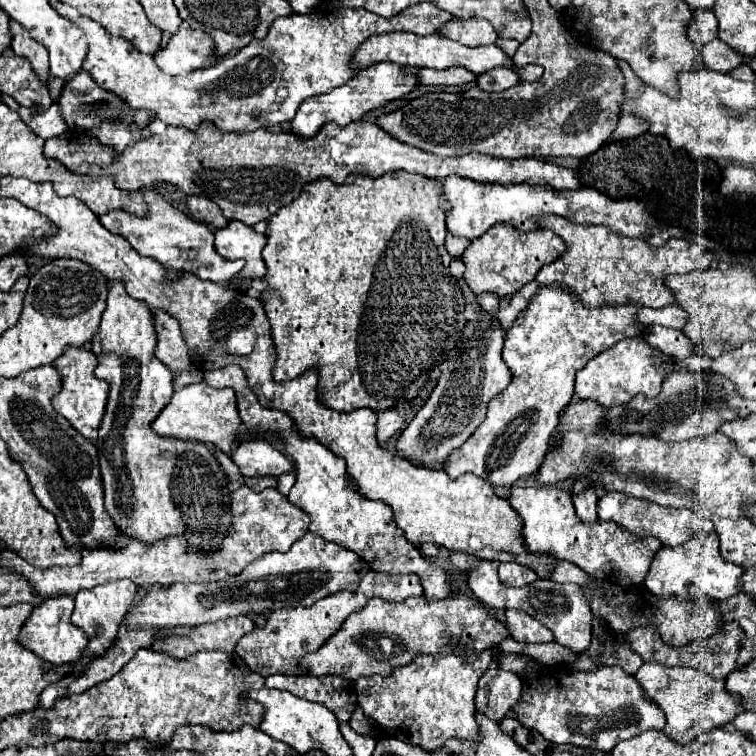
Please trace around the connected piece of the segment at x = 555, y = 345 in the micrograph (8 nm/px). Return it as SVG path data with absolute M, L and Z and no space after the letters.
M561 285L541 287L537 297L531 299L525 313L519 315L519 319L513 323L513 327L505 335L505 347L503 347L503 361L507 363L513 379L511 385L489 401L487 417L477 427L477 431L465 441L463 447L451 453L451 457L445 461L443 469L451 479L461 477L463 473L475 473L477 477L489 481L489 485L513 485L517 479L531 475L539 469L543 463L543 455L549 449L549 437L555 431L559 423L559 413L567 407L567 403L573 397L575 391L575 373L585 367L589 359L593 359L597 353L605 351L607 347L613 347L617 341L641 335L645 327L641 327L635 321L635 313L641 305L627 303L627 305L615 305L615 307L585 307L581 305L569 291L563 291Z

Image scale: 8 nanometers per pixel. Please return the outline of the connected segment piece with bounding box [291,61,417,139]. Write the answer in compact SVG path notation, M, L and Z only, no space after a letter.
M375 63L367 69L361 69L353 79L349 79L349 83L335 87L333 91L313 97L313 99L305 99L305 103L301 103L301 107L297 109L297 115L291 119L291 131L297 137L313 137L317 135L317 131L327 123L327 121L335 121L337 125L345 127L351 121L361 119L367 111L385 105L387 101L399 99L403 95L407 95L413 87L417 85L417 79L413 77L411 71L401 71L401 67L397 63Z

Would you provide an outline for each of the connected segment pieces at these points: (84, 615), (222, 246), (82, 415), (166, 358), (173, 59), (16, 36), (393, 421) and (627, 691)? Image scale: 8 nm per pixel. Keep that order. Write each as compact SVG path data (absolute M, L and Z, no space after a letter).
M123 579L119 583L103 583L103 585L97 585L93 589L83 589L75 595L75 611L71 615L71 621L79 629L83 629L89 637L89 645L87 645L85 653L103 655L111 647L113 639L117 637L117 627L123 621L129 605L133 603L137 589L139 587L133 581Z
M229 221L225 229L215 231L215 249L221 257L237 257L245 261L241 273L237 273L229 283L235 289L243 289L243 281L261 279L265 275L265 263L261 249L265 247L267 237L255 233L249 225Z
M69 347L61 359L55 361L55 365L61 369L61 391L53 399L53 407L57 413L61 413L85 439L91 443L97 441L97 429L101 425L101 419L105 415L107 397L109 397L109 385L103 379L97 379L93 375L97 367L97 357L91 349L85 347Z
M153 309L155 327L157 327L157 357L173 371L183 373L191 369L189 351L181 335L179 323L165 311Z
M181 25L169 43L161 47L153 57L155 63L169 75L181 75L199 67L213 65L213 39L191 27Z
M11 21L9 23L13 41L11 41L11 49L15 55L25 57L31 65L35 75L39 77L41 83L47 83L49 79L49 57L47 57L47 49L41 47L41 43L37 43L29 31L25 31L25 27L21 27L21 23Z
M379 413L377 415L377 441L385 443L391 439L403 425L403 415L401 413Z
M533 661L531 675L521 675L521 679L523 695L513 707L513 713L525 727L541 733L551 743L569 743L609 753L623 739L637 737L647 729L661 731L665 727L663 711L647 697L635 677L617 665L607 665L591 673L557 673Z

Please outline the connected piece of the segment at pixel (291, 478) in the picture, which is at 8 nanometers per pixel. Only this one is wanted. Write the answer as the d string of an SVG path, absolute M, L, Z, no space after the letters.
M285 473L285 475L281 475L281 477L277 479L277 491L279 491L283 497L289 495L289 491L291 491L293 485L295 485L295 473Z

